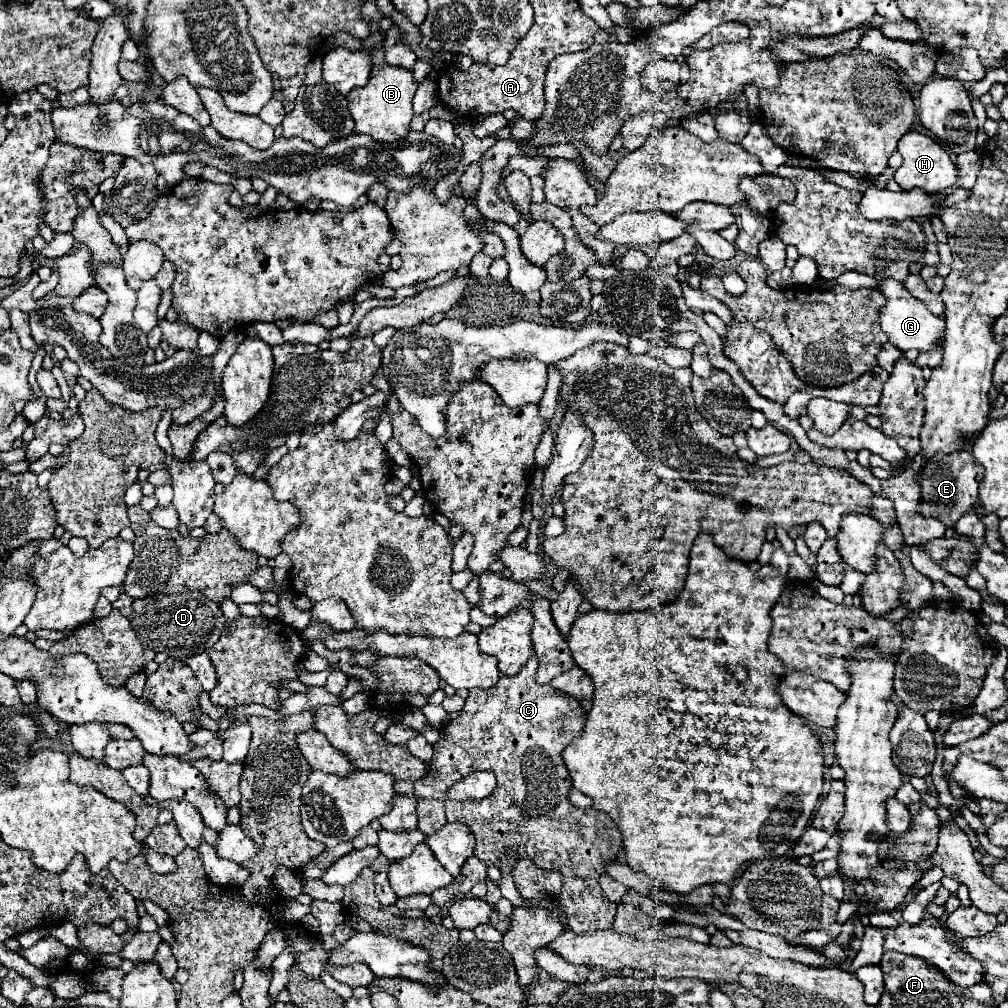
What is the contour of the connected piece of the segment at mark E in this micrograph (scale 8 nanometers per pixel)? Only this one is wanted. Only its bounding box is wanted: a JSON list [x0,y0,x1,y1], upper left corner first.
[920,451,982,527]

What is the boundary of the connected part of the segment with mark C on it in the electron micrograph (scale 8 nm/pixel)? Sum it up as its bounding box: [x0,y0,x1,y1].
[416,655,622,933]

